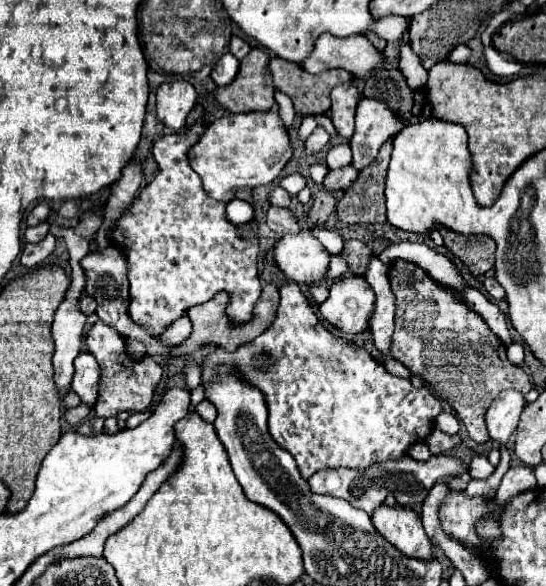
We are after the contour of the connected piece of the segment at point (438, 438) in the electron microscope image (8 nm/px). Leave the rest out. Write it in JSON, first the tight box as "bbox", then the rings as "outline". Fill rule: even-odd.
{"bbox":[426,427,463,455],"outline":[[[435,427],[426,443],[433,455],[439,455],[444,453],[444,451],[453,451],[453,449],[461,447],[463,445],[463,439],[461,439],[459,433],[457,435],[447,435],[447,433],[443,433],[443,431],[439,431]]]}

